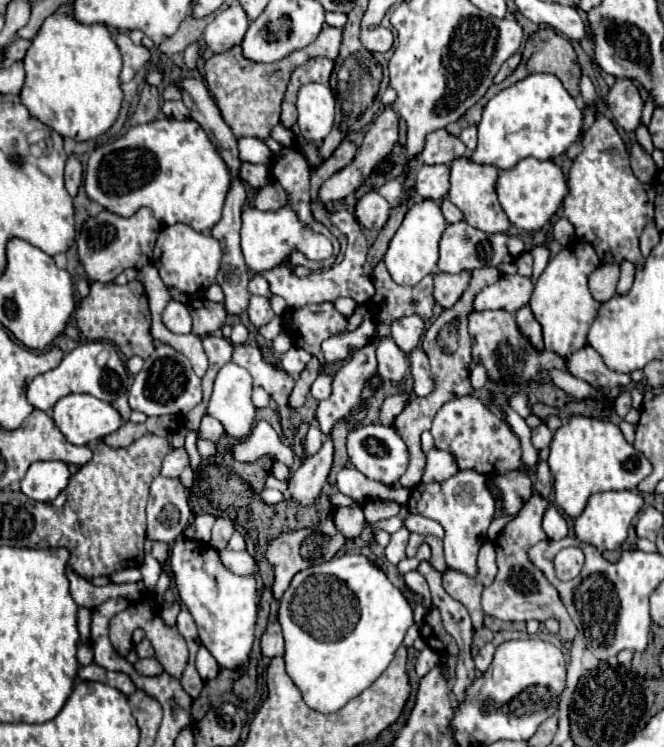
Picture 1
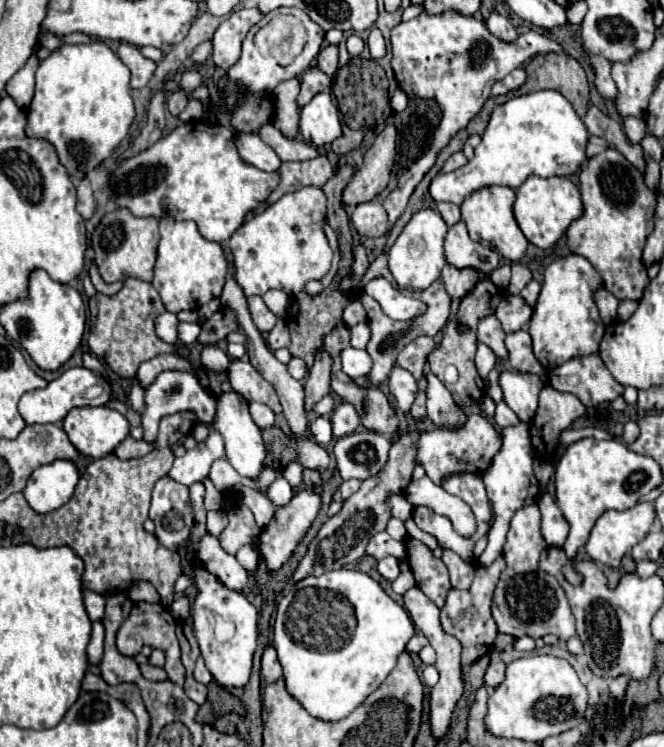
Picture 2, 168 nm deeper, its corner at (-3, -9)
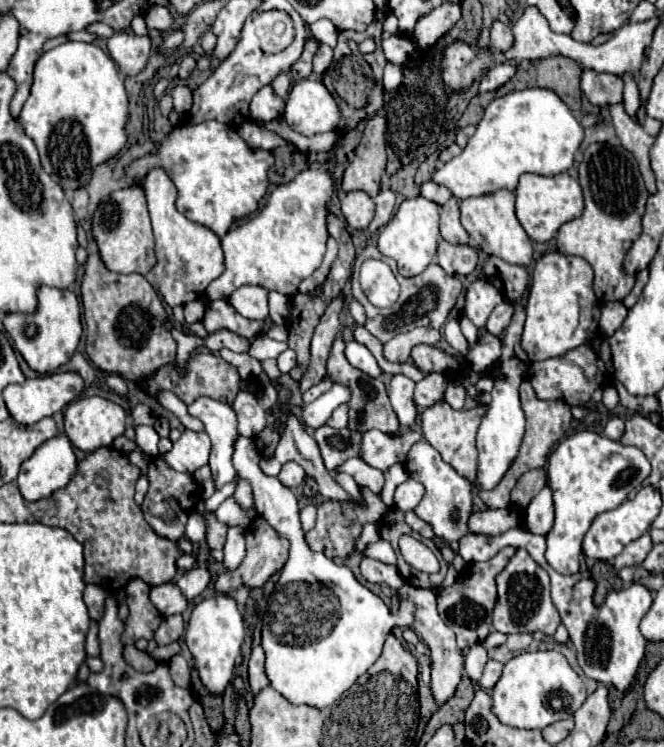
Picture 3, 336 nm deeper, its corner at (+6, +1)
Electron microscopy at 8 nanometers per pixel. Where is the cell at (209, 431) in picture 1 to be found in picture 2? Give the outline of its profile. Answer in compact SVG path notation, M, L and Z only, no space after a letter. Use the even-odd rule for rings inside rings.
M210 432L210 436L200 442L194 450L188 450L184 456L176 458L168 476L180 484L194 484L208 476L214 460L224 458L224 440L218 432Z

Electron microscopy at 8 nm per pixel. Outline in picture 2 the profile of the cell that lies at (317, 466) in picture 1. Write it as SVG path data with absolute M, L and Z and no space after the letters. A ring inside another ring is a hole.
M306 488L306 490L300 490L292 500L290 500L290 506L286 506L286 510L276 510L274 514L274 522L268 522L264 528L262 528L262 534L258 538L258 552L260 552L260 558L266 562L266 568L270 572L282 568L292 552L296 550L296 546L300 544L300 540L304 538L304 534L308 532L310 524L314 522L316 514L320 510L320 496Z

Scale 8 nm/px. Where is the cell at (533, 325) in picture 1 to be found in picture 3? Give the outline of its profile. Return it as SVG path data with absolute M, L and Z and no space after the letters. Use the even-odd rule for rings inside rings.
M481 332L477 344L473 346L473 350L469 348L469 354L465 356L465 360L475 372L491 368L491 364L497 364L499 358L501 358L501 338L489 332Z

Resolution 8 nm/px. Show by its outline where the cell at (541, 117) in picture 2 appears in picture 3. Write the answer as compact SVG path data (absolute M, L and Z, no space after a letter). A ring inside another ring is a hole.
M547 88L515 90L505 96L495 98L485 108L483 118L477 124L477 132L469 138L469 144L463 148L463 152L459 156L455 156L453 160L439 166L433 172L431 180L435 184L449 188L451 194L459 200L489 194L489 192L495 192L501 188L515 190L517 180L523 172L533 172L533 174L541 174L541 176L555 176L555 174L567 172L573 166L573 160L575 160L573 156L575 156L577 148L581 146L581 140L583 140L583 128L581 128L577 116L565 106L565 102L553 90L547 90Z

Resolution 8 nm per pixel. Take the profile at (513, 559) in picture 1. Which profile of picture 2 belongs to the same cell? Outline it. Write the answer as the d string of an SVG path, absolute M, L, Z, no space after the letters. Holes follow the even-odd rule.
M536 504L524 506L514 514L510 522L508 538L504 544L504 558L508 566L502 572L494 592L492 616L502 634L510 634L514 638L522 638L522 636L542 638L546 634L554 634L560 640L568 640L576 634L574 614L570 610L564 590L560 588L554 576L546 572L540 574L538 558L540 558L540 550L544 548L546 542L540 534L540 510Z

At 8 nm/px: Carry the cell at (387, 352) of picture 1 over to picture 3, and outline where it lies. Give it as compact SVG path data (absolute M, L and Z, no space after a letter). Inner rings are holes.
M395 374L391 380L391 388L389 388L391 406L403 426L415 424L417 408L413 404L413 388L415 388L415 382L403 374Z

